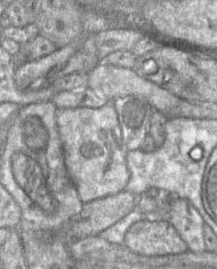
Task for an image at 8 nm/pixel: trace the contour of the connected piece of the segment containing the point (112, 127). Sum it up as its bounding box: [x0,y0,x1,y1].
[56,102,129,203]

